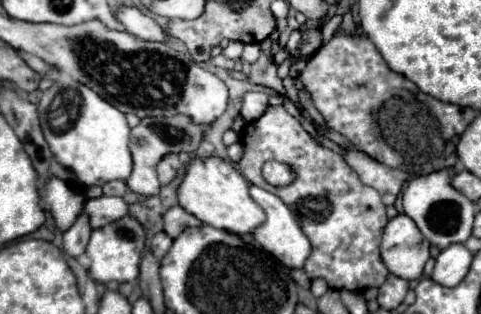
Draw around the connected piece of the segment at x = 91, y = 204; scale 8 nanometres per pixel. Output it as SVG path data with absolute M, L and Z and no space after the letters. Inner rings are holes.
M102 195L98 199L86 199L82 211L84 211L84 215L90 217L90 225L94 229L100 229L100 227L128 215L128 203L122 197Z

